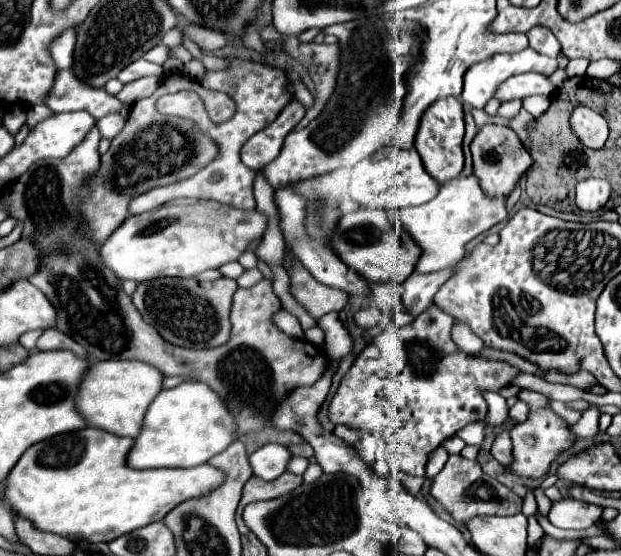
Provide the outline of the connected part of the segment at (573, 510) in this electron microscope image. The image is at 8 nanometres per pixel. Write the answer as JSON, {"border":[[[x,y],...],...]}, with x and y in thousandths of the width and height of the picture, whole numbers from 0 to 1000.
{"border":[[[905,896],[889,903],[882,935],[895,950],[911,953],[944,953],[957,946],[969,932],[969,914],[960,906],[947,906],[928,896]]]}

